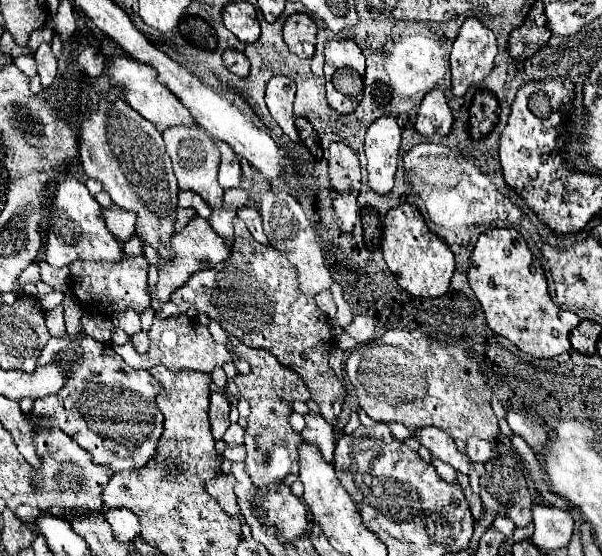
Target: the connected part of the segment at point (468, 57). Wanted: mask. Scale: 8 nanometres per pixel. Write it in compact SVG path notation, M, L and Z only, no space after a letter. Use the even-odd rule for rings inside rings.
M467 18L451 50L451 92L463 96L475 80L483 80L493 66L497 38L479 18Z

